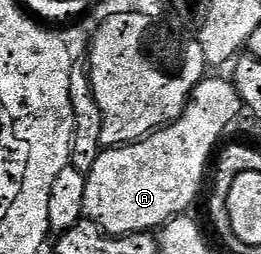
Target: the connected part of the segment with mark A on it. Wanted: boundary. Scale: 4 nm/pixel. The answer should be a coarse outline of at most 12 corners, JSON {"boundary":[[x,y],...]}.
{"boundary":[[235,82],[101,150],[84,177],[105,235],[155,232],[200,195],[239,117]]}

